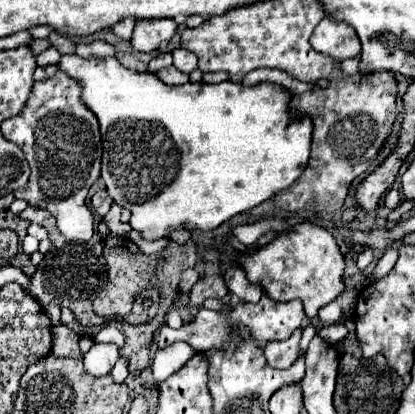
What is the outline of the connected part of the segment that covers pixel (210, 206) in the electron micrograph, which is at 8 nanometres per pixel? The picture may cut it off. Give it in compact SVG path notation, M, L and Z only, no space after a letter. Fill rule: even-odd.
M76 54L72 56L62 56L58 62L58 68L64 70L68 76L72 76L74 80L82 82L82 100L86 102L88 108L92 108L92 112L98 116L100 120L100 130L102 130L102 178L106 182L106 190L108 194L114 198L114 202L120 208L128 208L132 212L130 218L130 226L132 230L140 232L140 236L146 242L158 240L158 238L166 238L172 230L214 230L218 228L222 222L230 220L232 216L252 210L254 206L262 204L264 200L268 200L270 196L274 196L280 190L290 188L290 184L294 180L298 180L298 176L304 172L306 164L308 164L308 156L310 156L310 136L312 136L312 124L310 118L302 118L302 120L294 120L290 116L290 112L286 112L286 104L290 102L290 94L286 90L282 90L280 86L274 84L256 84L256 86L244 86L244 84L234 84L234 82L220 82L220 84L182 84L182 86L168 86L162 84L158 80L156 74L150 72L132 72L128 68L124 68L116 58L106 58L106 60L98 60L98 58L80 58Z

